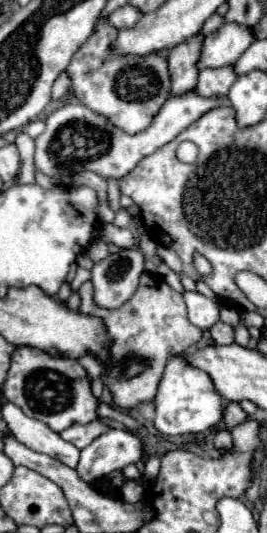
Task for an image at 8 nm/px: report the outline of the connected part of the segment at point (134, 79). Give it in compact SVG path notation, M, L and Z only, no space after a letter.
M99 17L93 35L73 55L71 63L65 69L71 79L69 93L93 113L103 115L117 129L135 135L151 125L153 117L159 113L159 109L171 95L167 59L159 53L149 53L145 57L117 55L113 51L115 39L117 27L113 27L107 17Z

